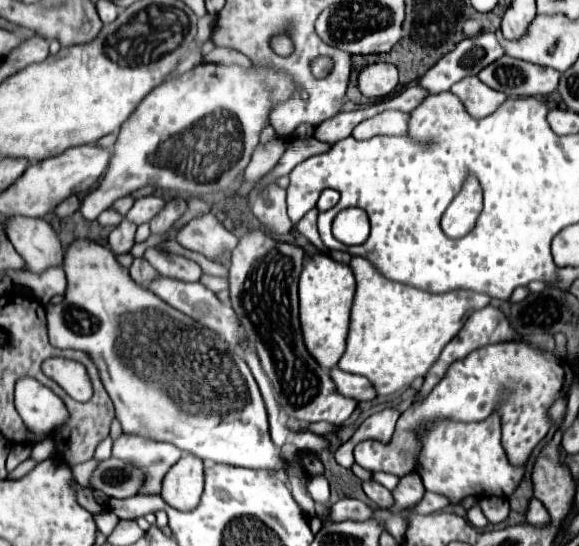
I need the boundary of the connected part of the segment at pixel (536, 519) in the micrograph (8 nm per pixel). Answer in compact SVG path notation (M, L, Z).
M531 498L531 500L529 500L525 518L527 518L527 522L533 524L533 526L545 526L545 524L549 524L549 514L547 514L545 506L543 506L537 498Z

